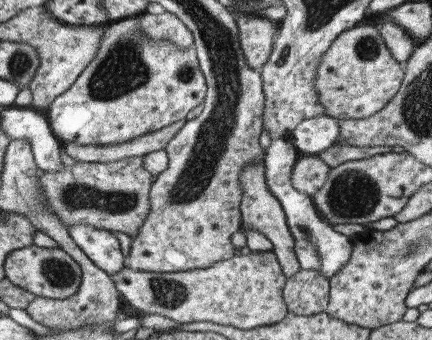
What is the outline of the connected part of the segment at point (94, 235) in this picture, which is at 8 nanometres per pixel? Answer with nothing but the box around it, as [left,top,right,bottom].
[66,224,124,275]

